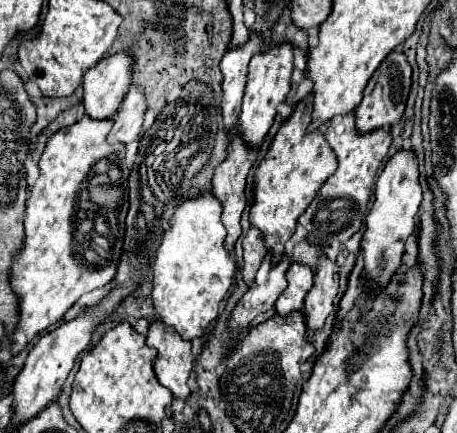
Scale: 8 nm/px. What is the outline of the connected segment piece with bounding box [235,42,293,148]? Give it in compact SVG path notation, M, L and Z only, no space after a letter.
M289 42L275 46L271 50L259 52L249 62L249 74L247 74L247 86L243 96L243 112L239 116L239 124L235 132L247 140L253 148L259 148L265 134L269 132L273 118L277 114L277 106L287 98L289 84L291 84L291 72L293 72L293 46Z

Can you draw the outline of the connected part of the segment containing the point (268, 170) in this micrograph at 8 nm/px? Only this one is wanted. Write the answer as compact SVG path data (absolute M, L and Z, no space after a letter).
M311 96L297 104L297 110L287 122L283 122L265 158L255 170L255 200L249 212L249 220L255 228L261 230L273 262L279 262L283 258L283 246L293 236L297 218L311 204L319 186L337 170L335 154L325 142L323 132L317 130L313 134L307 134L307 126L311 122L311 108Z

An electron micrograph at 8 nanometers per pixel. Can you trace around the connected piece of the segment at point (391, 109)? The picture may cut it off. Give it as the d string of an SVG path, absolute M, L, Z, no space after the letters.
M393 50L387 56L387 60L383 60L383 64L375 70L371 80L367 82L365 92L363 92L363 100L355 108L357 130L369 132L375 128L389 128L391 124L399 122L403 116L403 110L405 110L409 86L411 86L411 66L409 66L409 62L401 50Z

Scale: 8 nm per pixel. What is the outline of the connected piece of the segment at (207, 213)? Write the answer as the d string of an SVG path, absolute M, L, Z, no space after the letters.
M201 192L195 198L189 198L175 208L175 214L169 218L169 228L163 232L163 240L155 252L153 260L153 306L167 326L173 326L183 340L201 338L209 332L211 322L219 316L219 304L225 300L233 278L237 274L235 258L225 250L223 242L227 236L225 226L221 224L221 204L213 192Z

